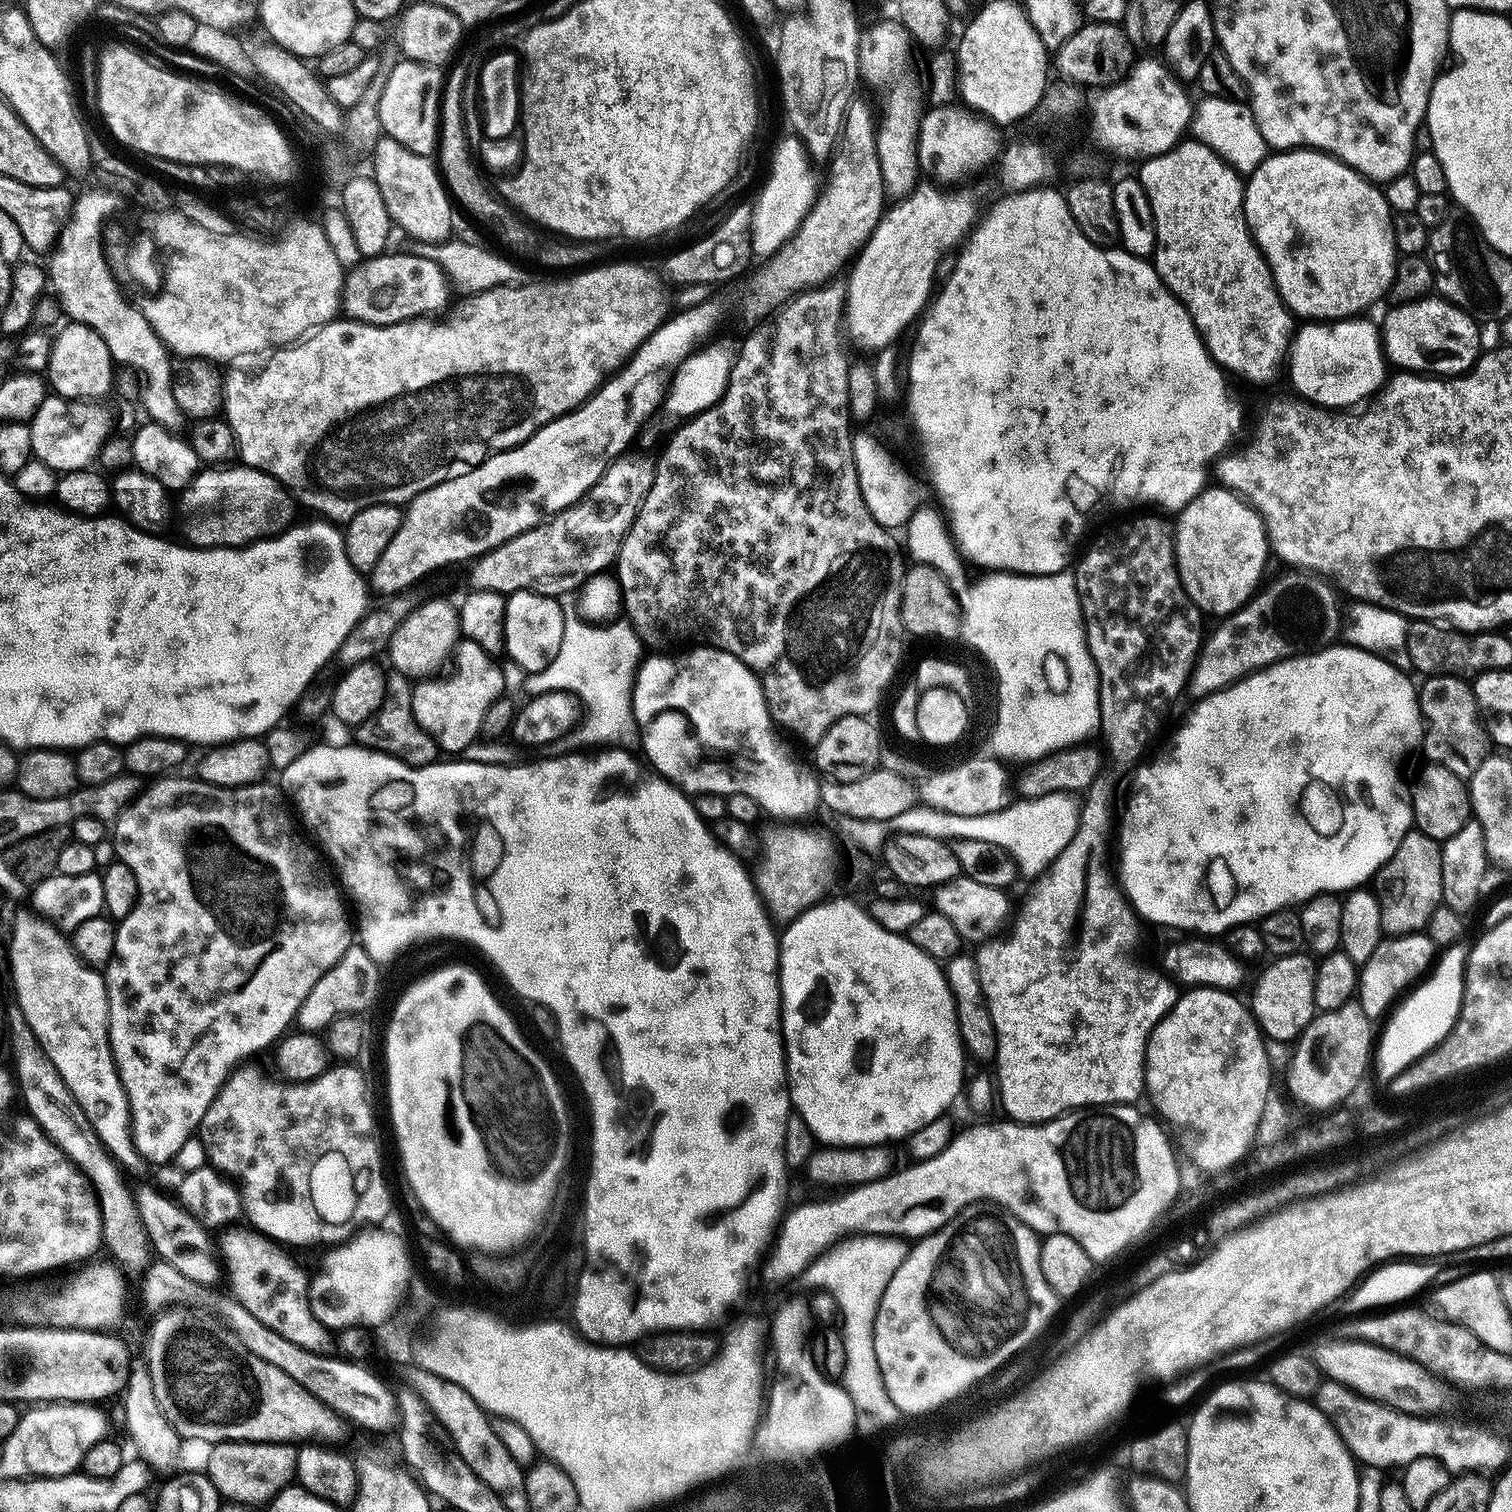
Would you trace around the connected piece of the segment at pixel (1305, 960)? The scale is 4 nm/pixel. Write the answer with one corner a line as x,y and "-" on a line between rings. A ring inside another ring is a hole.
1299,950
1289,956
1277,956
1260,972
1252,988
1250,1007
1252,1017
1269,1041
1295,1041
1318,1014
1314,1002
1314,978
1317,961
1307,951

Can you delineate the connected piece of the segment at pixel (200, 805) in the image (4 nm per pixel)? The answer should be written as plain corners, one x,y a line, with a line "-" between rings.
180,774
153,779
149,783
152,785
149,788
147,785
116,817
116,833
110,836
115,845
115,859
130,866
137,878
137,900
130,912
116,924
112,960
102,972
108,995
108,1037
118,1078
128,1099
132,1141
141,1161
148,1163
149,1160
152,1166
170,1164
177,1159
175,1156
187,1146
188,1139
197,1135
210,1102
229,1073
245,1058
253,1057
250,1055
254,1052
262,1048
271,1049
289,1031
288,1023
291,1025
295,1021
296,1011
302,1006
306,994
314,990
314,982
318,982
318,978
322,978
322,974
326,974
326,970
330,970
330,966
334,966
334,962
338,962
338,958
342,958
342,954
346,954
348,947
354,943
354,928
350,923
345,897
329,869
320,865
321,857
317,849
302,835
283,791
275,783
219,788
199,778
187,780
176,775

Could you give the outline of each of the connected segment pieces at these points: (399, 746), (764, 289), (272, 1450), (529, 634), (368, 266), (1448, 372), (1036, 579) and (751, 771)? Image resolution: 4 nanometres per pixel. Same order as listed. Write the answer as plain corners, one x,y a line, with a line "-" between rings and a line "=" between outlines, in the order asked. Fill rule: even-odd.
395,670
389,671
386,676
386,690
384,701
380,709
366,722
355,725
355,743
361,748
372,748
376,752
385,752
387,756
398,758
412,768
421,768
427,764
437,763
438,749
434,738
418,726
418,718
414,718
412,709
413,681
=
860,98
852,100
844,115
838,147
831,157
831,164
832,177
825,184
823,181
814,205
797,231
761,263
764,265
756,273
753,271
747,277
748,293
744,296
744,308
750,315
767,317
773,309
793,296
829,283
835,277
832,275
844,263
845,267
864,247
884,215
886,197
878,166
874,116
=
225,1442
211,1445
212,1453
208,1456
206,1475
212,1479
214,1486
225,1501
233,1504
247,1504
255,1506
267,1505
282,1489
293,1483
296,1474
296,1454
298,1451
295,1443
286,1444
249,1444
247,1442
=
511,592
505,599
504,646
509,655
524,671
531,674
541,672
554,660
561,646
564,625
563,605
557,597
540,592
=
406,250
391,252
361,259
347,269
342,291
342,312
347,319
360,320
364,324
397,324
403,320
414,320
439,313
436,311
444,303
449,303
450,286
438,265
430,262
428,258
412,256
=
1436,294
1423,300
1389,307
1384,325
1379,325
1380,343
1389,365
1436,378
1451,378
1468,371
1482,355
1477,321
1467,312
=
991,571
977,584
969,588
959,589
958,599
960,602
960,623
962,625
962,640
965,640
976,652
981,652
988,659
990,667
996,671
996,696
1000,701
996,704
996,729
992,732
992,748
1001,761
1040,760
1052,752
1062,751
1066,748
1074,748
1083,745
1089,738
1096,736
1100,726
1100,679
1096,673
1096,663
1092,661
1092,655
1088,649
1088,639
1084,633
1084,615
1080,609
1080,599
1076,589
1076,578
1071,571
1055,572
1049,576
1021,576
1014,572
=
696,646
692,652
684,652
681,656
660,656
664,654
652,654
652,657
641,659
639,668
636,669
636,685
632,691
632,705
634,706
634,718
640,727
640,743
639,747
644,748
644,752
648,755
648,760
653,764
655,771
670,783
676,785
681,792
685,794
699,794
701,792
713,792
725,798
734,794
746,794
750,798
754,798
754,802
758,802
761,813
772,816
778,816
777,819
786,822
798,822
802,816
808,816
815,808
821,807
820,803
820,785
821,781
816,780
817,773
811,767
807,768
800,760
795,760
788,753
786,745
780,741
781,733
778,731
777,725
772,719
772,715
768,713
766,706
766,698
764,691
760,685
760,677
756,673
751,672
748,667
738,658
734,658
734,654
723,652
721,648
713,648
711,646

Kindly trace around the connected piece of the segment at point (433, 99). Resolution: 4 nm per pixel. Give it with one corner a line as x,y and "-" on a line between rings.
400,58
397,61
396,65
389,67
389,77
374,104
375,119
380,120
379,131
394,138
394,142
402,142
406,150
431,157
438,148
441,89
445,84
445,73
440,68
413,60

